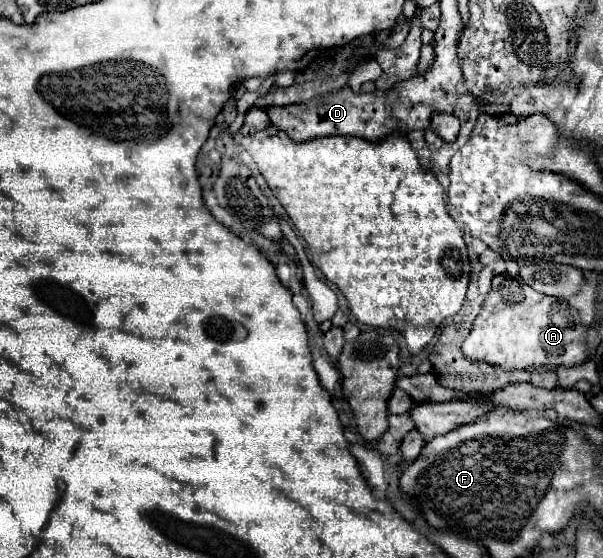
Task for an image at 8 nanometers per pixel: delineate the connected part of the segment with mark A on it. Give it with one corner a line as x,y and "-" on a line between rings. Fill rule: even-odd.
494,275
492,289
486,295
482,311
464,341
464,355
472,361
502,365
504,369
528,369
548,365
581,364
586,359
586,329
578,313
564,299
548,297
534,291
518,275

